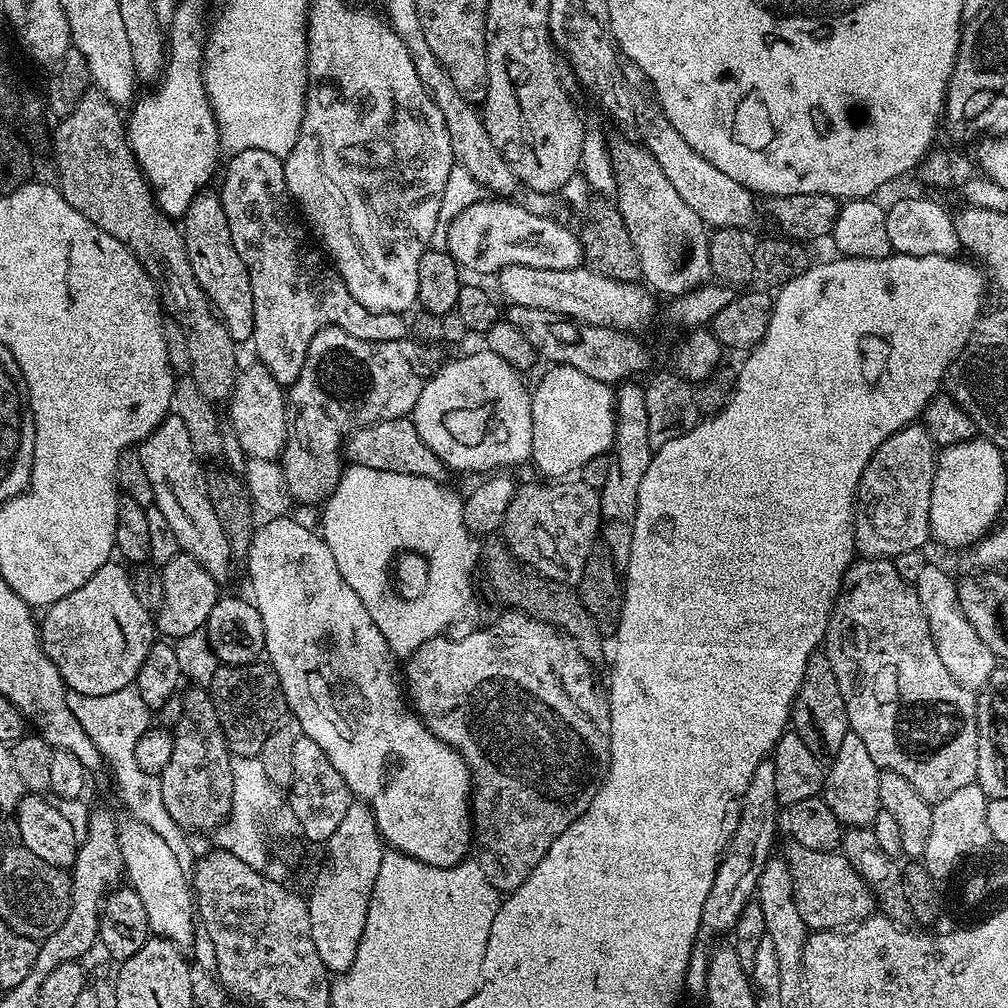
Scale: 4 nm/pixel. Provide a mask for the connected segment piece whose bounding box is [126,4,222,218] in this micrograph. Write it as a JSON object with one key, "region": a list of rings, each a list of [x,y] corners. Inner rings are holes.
{"region":[[[196,4],[186,8],[179,7],[170,18],[170,39],[166,44],[166,63],[158,83],[151,89],[149,96],[141,95],[131,105],[126,116],[128,145],[132,148],[140,167],[150,170],[150,187],[153,197],[165,216],[183,217],[184,211],[194,202],[197,194],[209,187],[208,179],[216,172],[216,163],[222,157],[220,132],[215,128],[216,119],[204,89],[204,42],[206,39],[206,20]]]}

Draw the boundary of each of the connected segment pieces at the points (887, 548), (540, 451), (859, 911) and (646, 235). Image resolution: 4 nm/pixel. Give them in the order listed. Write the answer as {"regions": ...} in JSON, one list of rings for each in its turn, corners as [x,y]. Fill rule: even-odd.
{"regions":[[[[920,422],[906,425],[878,446],[856,491],[856,550],[861,557],[897,558],[929,543],[930,490],[937,455],[937,445]]],[[[567,366],[549,367],[549,372],[537,382],[536,388],[531,389],[532,394],[532,454],[531,463],[536,463],[536,468],[541,472],[544,478],[568,478],[573,474],[579,473],[582,466],[586,466],[586,462],[590,462],[590,458],[598,458],[605,455],[611,449],[612,439],[614,438],[614,430],[616,429],[616,397],[613,389],[609,385],[598,382],[594,378],[590,378],[586,374],[582,374],[582,370],[574,370]]],[[[794,843],[787,845],[788,849],[782,852],[785,863],[788,864],[790,878],[793,879],[794,902],[797,903],[798,912],[802,916],[805,926],[812,932],[831,932],[844,930],[849,926],[855,926],[861,920],[868,919],[877,911],[878,905],[875,896],[872,895],[870,886],[864,881],[860,872],[851,865],[844,853],[823,852],[822,850],[806,850],[806,846],[798,846]]],[[[612,138],[609,156],[616,182],[616,207],[638,252],[643,281],[659,295],[679,298],[711,277],[709,231],[687,205],[653,156],[637,141]],[[662,293],[662,294],[661,294]]]]}

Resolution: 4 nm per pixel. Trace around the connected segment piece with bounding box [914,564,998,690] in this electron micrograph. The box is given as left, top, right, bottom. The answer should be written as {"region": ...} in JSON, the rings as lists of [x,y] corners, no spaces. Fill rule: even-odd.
{"region":[[[928,564],[922,567],[914,579],[914,587],[922,602],[922,610],[930,622],[930,634],[934,638],[934,646],[938,650],[938,658],[942,658],[942,666],[954,674],[960,684],[973,690],[979,690],[988,683],[990,674],[998,667],[998,657],[993,648],[986,646],[982,638],[978,638],[974,626],[966,622],[966,614],[958,606],[957,581],[942,568]]]}

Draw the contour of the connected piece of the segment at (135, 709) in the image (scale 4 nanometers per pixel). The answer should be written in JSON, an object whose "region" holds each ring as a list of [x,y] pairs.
{"region":[[[129,686],[122,690],[114,690],[114,694],[78,694],[72,692],[68,697],[68,705],[72,707],[74,718],[86,730],[90,742],[100,752],[105,761],[112,766],[112,772],[116,778],[116,788],[120,791],[120,800],[129,817],[142,822],[158,838],[174,850],[174,858],[178,860],[178,866],[188,874],[194,868],[194,855],[192,856],[192,844],[188,841],[189,833],[174,818],[170,818],[170,810],[166,810],[166,802],[162,802],[162,782],[159,776],[146,774],[142,766],[138,766],[138,758],[134,758],[134,746],[138,746],[138,738],[146,734],[146,730],[153,723],[154,716],[142,702],[142,694],[138,694],[135,686]]]}

